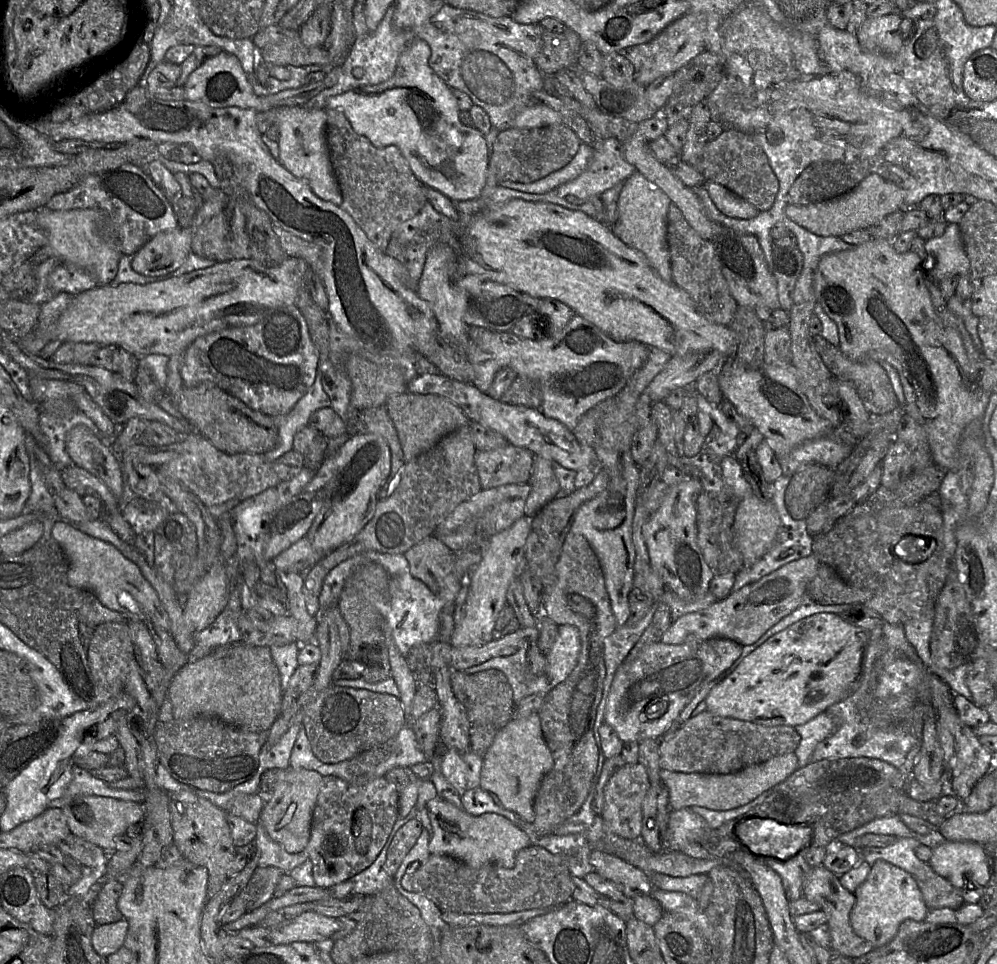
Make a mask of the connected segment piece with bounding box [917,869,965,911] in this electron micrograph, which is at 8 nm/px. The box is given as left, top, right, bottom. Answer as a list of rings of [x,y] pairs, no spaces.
[[[933,869],[928,874],[927,879],[917,882],[928,909],[949,908],[955,911],[965,903],[962,890],[954,887]]]

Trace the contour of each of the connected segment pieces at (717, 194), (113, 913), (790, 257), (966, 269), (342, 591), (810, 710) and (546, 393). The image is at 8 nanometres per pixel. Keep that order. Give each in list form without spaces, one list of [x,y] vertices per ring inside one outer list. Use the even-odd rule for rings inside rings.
[[[706,182],[708,194],[716,207],[725,215],[738,219],[750,219],[758,215],[759,210],[727,187]]]
[[[111,879],[102,886],[92,904],[92,915],[97,925],[113,923],[123,917],[118,908],[122,890],[122,879]]]
[[[774,240],[768,266],[777,282],[781,309],[789,312],[795,284],[803,268],[803,254],[797,246],[781,247]]]
[[[948,223],[941,236],[926,241],[925,249],[932,258],[932,276],[938,284],[946,277],[970,274],[970,259],[958,223]]]
[[[366,552],[351,557],[326,576],[319,596],[320,610],[337,605],[350,628],[350,645],[345,658],[368,666],[391,670],[384,636],[384,624],[392,632],[394,642],[403,657],[421,644],[433,642],[439,634],[439,616],[443,600],[424,582],[415,578],[404,554]]]
[[[816,613],[802,618],[769,637],[744,657],[727,677],[710,690],[704,699],[706,710],[718,716],[764,726],[804,724],[855,690],[862,674],[868,634],[866,629],[845,621],[835,613]]]
[[[575,315],[559,332],[542,340],[531,340],[516,336],[510,331],[469,326],[468,335],[482,351],[488,352],[493,359],[483,363],[473,363],[475,379],[472,383],[478,390],[487,391],[495,374],[500,368],[509,367],[517,376],[537,382],[541,390],[541,412],[555,419],[573,432],[581,416],[589,409],[621,391],[632,375],[648,360],[651,348],[640,342],[615,341],[599,327],[585,318]]]

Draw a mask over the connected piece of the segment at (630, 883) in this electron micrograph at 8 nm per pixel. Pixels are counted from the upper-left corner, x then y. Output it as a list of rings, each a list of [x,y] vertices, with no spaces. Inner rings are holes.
[[[592,848],[589,862],[595,873],[612,881],[631,899],[652,893],[653,885],[648,874],[619,857]]]

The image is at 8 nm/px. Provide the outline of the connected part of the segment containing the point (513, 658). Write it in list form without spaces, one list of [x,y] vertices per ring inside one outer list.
[[[524,644],[517,652],[510,656],[491,658],[481,664],[467,668],[464,672],[467,675],[473,675],[486,670],[498,670],[502,672],[513,690],[515,708],[516,703],[528,695],[528,682],[530,676],[525,673],[525,661],[528,648],[528,644]]]

